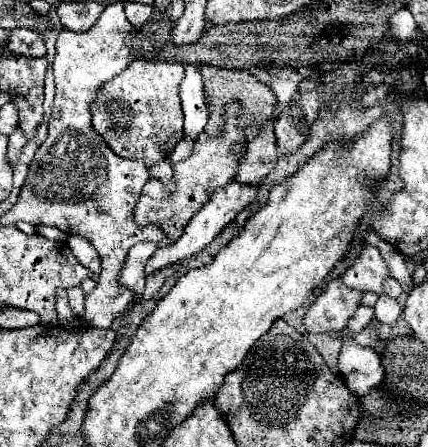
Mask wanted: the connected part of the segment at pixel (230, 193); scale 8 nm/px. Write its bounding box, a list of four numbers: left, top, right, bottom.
[146,181,258,277]

